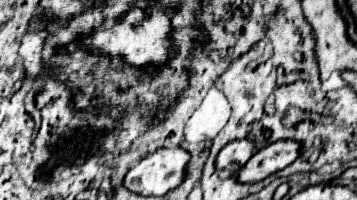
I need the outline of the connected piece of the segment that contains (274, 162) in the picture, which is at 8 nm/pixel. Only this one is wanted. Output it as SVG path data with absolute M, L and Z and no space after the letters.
M279 140L279 142L267 144L261 150L257 150L243 168L235 172L235 180L245 184L261 182L269 174L275 174L285 166L289 166L299 156L299 148L301 146L293 140Z

